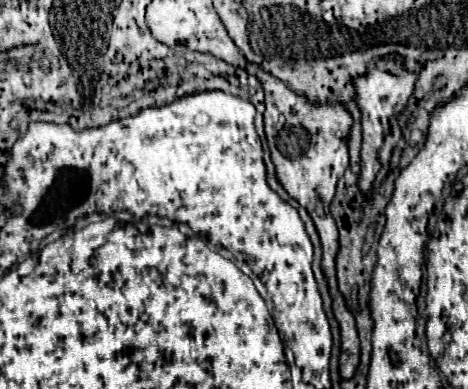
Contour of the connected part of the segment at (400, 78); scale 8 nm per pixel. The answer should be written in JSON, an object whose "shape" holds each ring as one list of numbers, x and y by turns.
{"shape":[[368,73,364,77,356,77,354,87,356,87,356,103,362,111,362,171,360,171,360,189,362,193,370,193,372,181,376,177,376,173,380,171,380,163,378,163,378,149,384,143,384,135,390,129,390,121,394,119,394,115,404,109,412,89,414,89,414,75,408,73]]}

